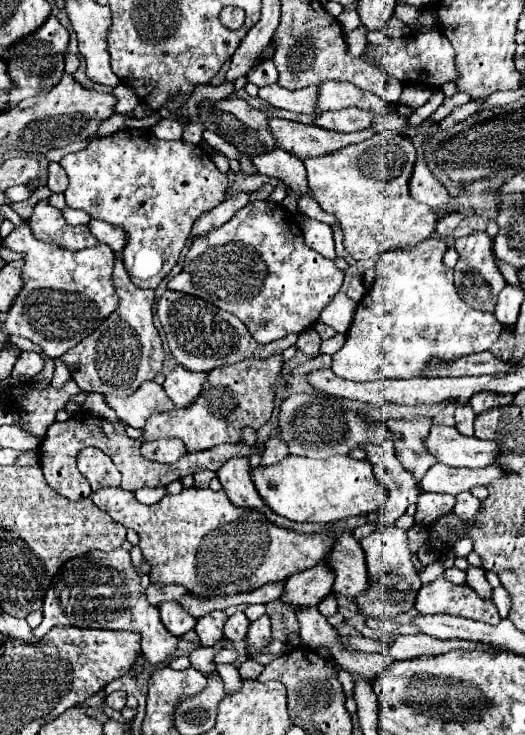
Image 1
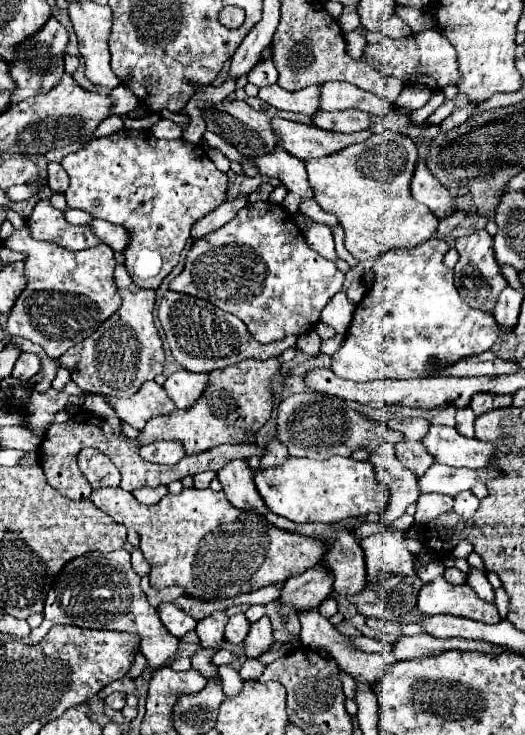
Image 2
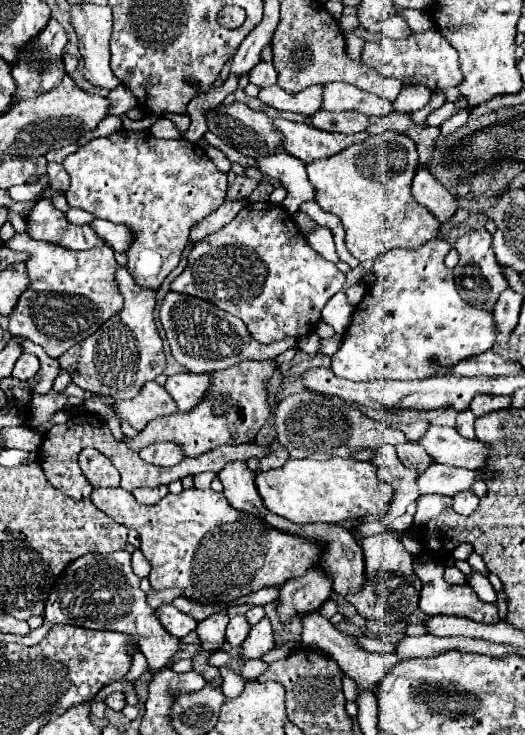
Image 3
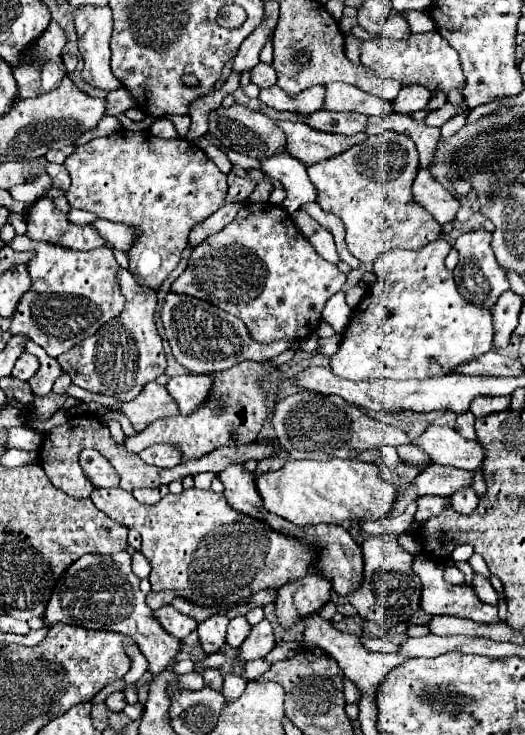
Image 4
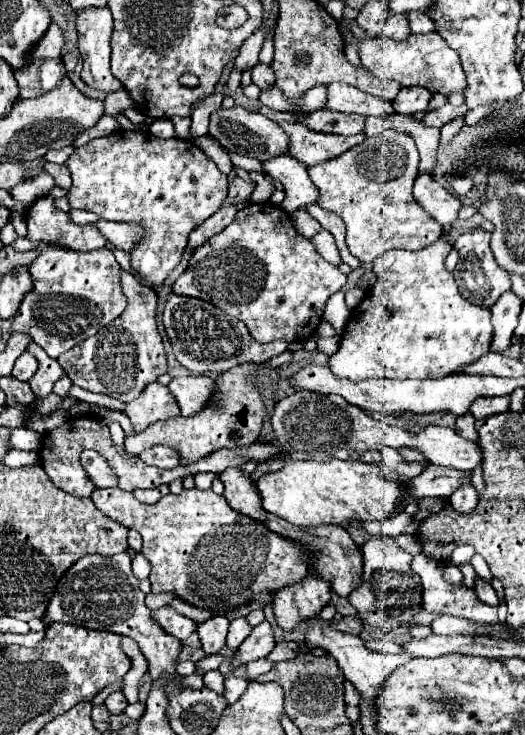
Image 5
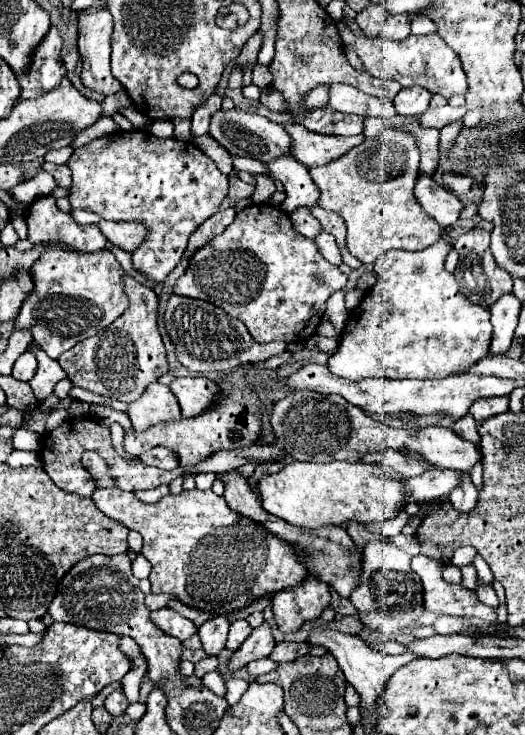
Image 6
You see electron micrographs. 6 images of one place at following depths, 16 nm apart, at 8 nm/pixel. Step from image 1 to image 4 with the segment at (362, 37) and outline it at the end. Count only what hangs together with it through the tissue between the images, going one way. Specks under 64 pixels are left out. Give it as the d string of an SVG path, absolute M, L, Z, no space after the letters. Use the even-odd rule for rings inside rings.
M352 32L346 36L346 56L352 62L360 62L360 38Z

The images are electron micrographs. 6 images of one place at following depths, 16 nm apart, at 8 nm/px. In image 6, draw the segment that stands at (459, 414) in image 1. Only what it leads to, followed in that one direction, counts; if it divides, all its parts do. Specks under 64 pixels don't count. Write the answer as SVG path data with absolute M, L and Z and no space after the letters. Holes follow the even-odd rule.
M466 414L466 416L462 416L460 420L456 420L454 432L460 434L464 440L480 442L480 436L478 436L478 432L476 432L476 420L472 418L472 414Z

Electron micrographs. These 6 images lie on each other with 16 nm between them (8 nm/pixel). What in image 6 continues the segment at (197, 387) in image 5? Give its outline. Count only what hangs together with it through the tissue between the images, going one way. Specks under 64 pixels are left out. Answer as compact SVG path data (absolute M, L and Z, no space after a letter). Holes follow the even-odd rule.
M204 376L174 378L174 382L170 384L170 390L178 398L184 418L200 414L204 408L208 408L214 402L218 394L216 384Z

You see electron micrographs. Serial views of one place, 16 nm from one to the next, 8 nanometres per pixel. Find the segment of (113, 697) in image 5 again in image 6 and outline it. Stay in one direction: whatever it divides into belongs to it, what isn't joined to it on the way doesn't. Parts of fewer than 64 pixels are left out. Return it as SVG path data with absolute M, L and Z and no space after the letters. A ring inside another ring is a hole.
M116 690L116 692L112 692L112 694L106 698L104 706L106 706L106 710L108 710L110 714L120 716L120 714L124 714L124 710L126 710L126 706L128 706L128 700L126 700L126 696L124 696L122 690Z

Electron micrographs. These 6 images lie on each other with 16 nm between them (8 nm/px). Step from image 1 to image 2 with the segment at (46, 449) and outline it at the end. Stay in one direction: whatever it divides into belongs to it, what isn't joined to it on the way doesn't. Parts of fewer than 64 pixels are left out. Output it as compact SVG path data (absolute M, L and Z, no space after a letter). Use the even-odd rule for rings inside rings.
M102 418L68 420L64 424L52 424L48 428L48 432L46 432L44 440L42 440L42 446L38 450L38 460L40 460L40 466L44 470L44 476L46 476L48 484L54 490L58 490L60 494L64 494L66 498L70 498L70 500L84 500L92 492L90 482L82 476L82 472L76 466L76 456L86 446L102 450L116 464L116 468L122 474L122 484L120 486L124 490L128 490L128 492L132 492L136 488L144 488L144 486L150 486L150 488L166 486L166 484L170 484L174 480L182 480L188 474L198 474L198 472L204 472L204 470L218 472L220 466L224 466L232 458L250 458L254 454L258 454L258 456L264 454L264 448L260 448L256 444L222 444L222 446L216 446L216 448L200 452L200 454L186 454L174 466L164 466L164 464L154 464L154 462L144 460L140 456L138 448L132 444L132 440L122 432L122 424L120 424L120 434L114 434L112 426Z

